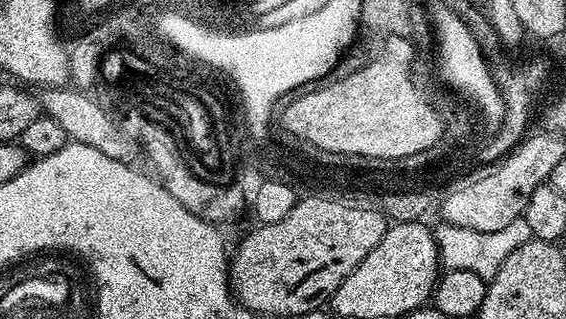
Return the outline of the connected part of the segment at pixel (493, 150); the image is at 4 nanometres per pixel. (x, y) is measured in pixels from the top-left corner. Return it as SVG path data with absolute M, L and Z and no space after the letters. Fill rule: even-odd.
M486 21L473 22L470 33L474 41L478 41L478 47L482 49L484 58L488 61L488 68L502 93L502 105L504 106L504 127L498 133L496 143L488 143L483 149L483 159L489 163L503 159L512 148L520 144L526 132L529 130L528 118L548 83L548 63L544 59L511 59L509 52L502 46L498 33ZM528 127L528 128L527 128Z

